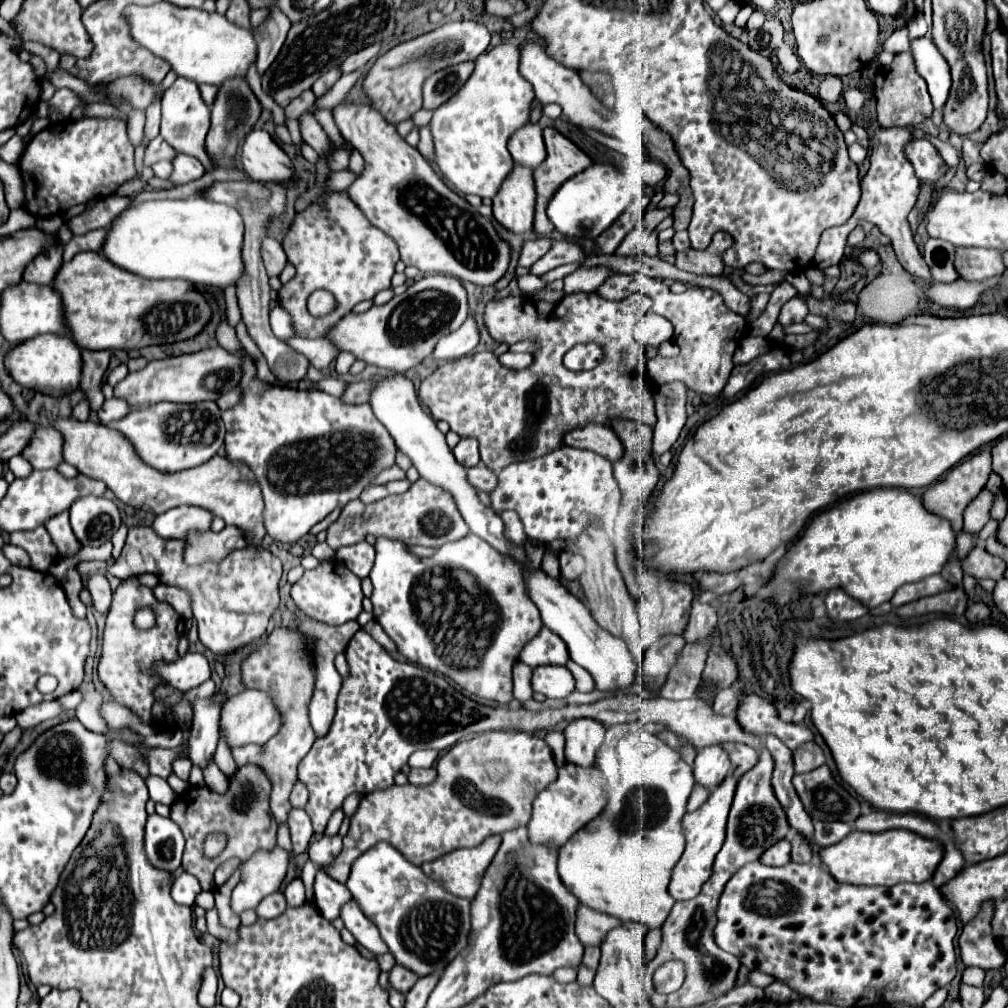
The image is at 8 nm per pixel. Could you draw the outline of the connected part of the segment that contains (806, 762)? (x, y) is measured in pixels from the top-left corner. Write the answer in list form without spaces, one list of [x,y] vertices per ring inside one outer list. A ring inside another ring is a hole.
[[[807,742],[807,744],[799,746],[793,752],[793,760],[795,760],[795,772],[797,774],[811,772],[811,770],[815,770],[815,768],[819,768],[819,766],[825,764],[823,750],[815,742]]]

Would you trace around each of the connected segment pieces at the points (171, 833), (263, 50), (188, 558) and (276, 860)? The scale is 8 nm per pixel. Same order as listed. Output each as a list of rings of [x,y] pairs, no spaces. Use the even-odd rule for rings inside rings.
[[[151,814],[145,826],[145,850],[153,866],[163,870],[177,870],[181,864],[181,854],[185,848],[185,838],[181,828],[159,814]]]
[[[273,8],[271,16],[257,28],[253,28],[253,36],[257,40],[257,70],[263,74],[271,62],[277,58],[287,32],[289,32],[289,18],[279,12],[279,8]]]
[[[225,526],[221,532],[189,532],[187,548],[185,548],[185,562],[187,564],[201,564],[205,560],[219,562],[231,550],[245,548],[247,540],[241,536],[239,528]]]
[[[273,848],[271,852],[255,852],[241,864],[241,880],[233,890],[231,906],[237,914],[255,908],[265,896],[279,890],[289,864],[289,852]]]

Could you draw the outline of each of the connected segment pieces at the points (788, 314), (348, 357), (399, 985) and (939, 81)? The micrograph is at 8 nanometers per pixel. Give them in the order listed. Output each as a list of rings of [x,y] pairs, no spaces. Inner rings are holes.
[[[793,296],[789,302],[785,302],[781,314],[779,314],[779,324],[787,326],[793,322],[803,322],[803,318],[809,314],[807,310],[807,300],[805,296]]]
[[[341,352],[336,357],[335,370],[338,374],[349,372],[351,366],[355,362],[355,357],[348,352]]]
[[[395,964],[393,970],[389,972],[389,980],[391,980],[391,986],[399,992],[409,992],[409,988],[417,982],[419,976],[413,976],[413,972],[409,972],[405,966],[401,964]]]
[[[923,36],[911,42],[911,52],[917,64],[917,72],[925,78],[929,86],[929,94],[933,98],[933,106],[941,110],[949,98],[949,88],[951,88],[951,72],[949,64],[943,60],[941,52],[933,44],[931,38]]]

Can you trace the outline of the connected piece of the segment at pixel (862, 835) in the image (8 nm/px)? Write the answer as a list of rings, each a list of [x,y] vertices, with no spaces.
[[[853,830],[845,840],[819,848],[821,864],[841,884],[853,886],[895,886],[899,882],[927,882],[941,862],[943,848],[939,842],[923,838],[909,830],[885,830],[879,834]]]

